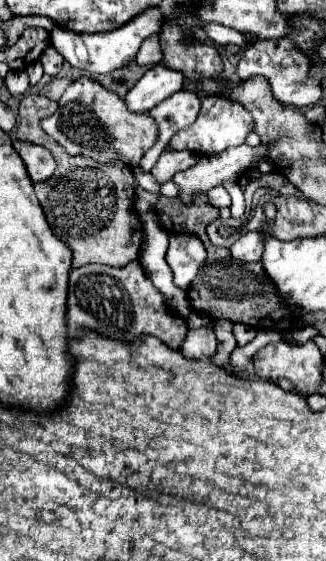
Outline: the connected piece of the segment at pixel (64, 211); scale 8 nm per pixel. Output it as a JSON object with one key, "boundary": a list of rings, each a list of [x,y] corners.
{"boundary":[[[25,96],[19,106],[19,126],[17,138],[35,142],[47,148],[55,162],[55,174],[41,184],[35,184],[35,194],[41,202],[45,218],[53,230],[53,234],[65,242],[73,252],[73,268],[81,268],[85,264],[97,262],[105,266],[127,266],[131,260],[139,258],[139,250],[143,244],[143,236],[139,236],[139,220],[137,228],[133,226],[133,196],[135,196],[135,178],[133,172],[121,162],[97,164],[85,156],[69,156],[55,140],[51,140],[39,126],[41,118],[53,114],[57,110],[57,102],[47,96]]]}

